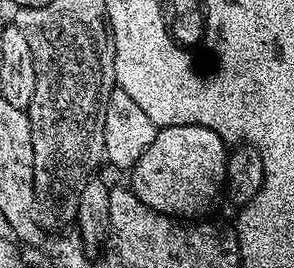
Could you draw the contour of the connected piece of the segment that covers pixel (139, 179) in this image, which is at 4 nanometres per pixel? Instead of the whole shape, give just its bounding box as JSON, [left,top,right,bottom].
[130,126,228,222]

